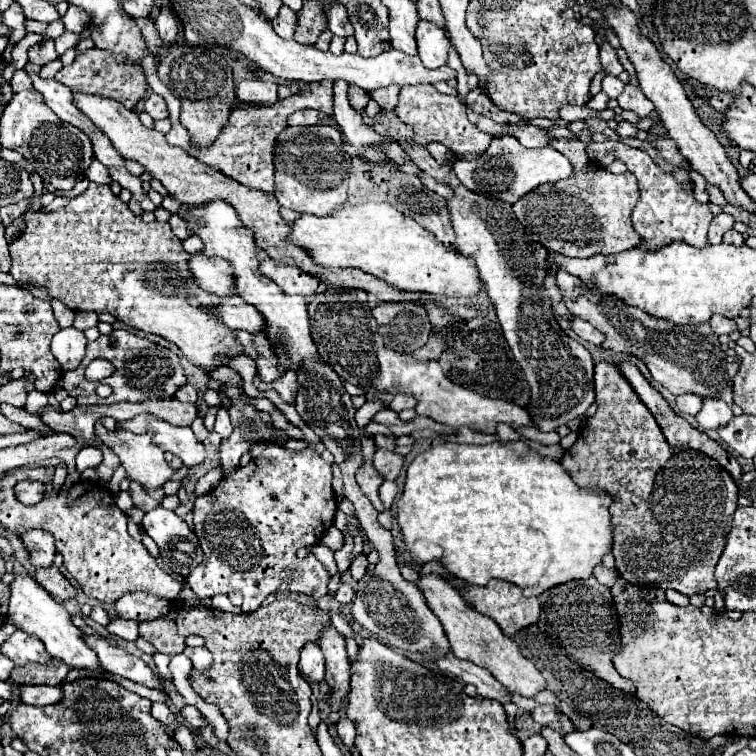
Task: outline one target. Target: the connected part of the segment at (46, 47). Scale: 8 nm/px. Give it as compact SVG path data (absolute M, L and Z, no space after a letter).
M52 40L44 42L42 46L32 46L30 52L28 52L28 60L38 64L38 66L44 66L46 62L56 60L56 58L58 58L58 54L54 52L54 42Z

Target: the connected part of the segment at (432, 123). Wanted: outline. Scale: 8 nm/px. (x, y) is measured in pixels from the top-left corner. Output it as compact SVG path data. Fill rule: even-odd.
M420 84L414 88L402 88L398 96L398 106L394 114L414 130L412 144L426 148L430 142L444 144L458 160L468 160L472 156L480 156L488 150L492 138L476 128L466 116L466 104L460 102L458 96L448 96L438 92L432 84Z

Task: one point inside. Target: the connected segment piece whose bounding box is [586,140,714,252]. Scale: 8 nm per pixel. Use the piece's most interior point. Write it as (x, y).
(666, 211)

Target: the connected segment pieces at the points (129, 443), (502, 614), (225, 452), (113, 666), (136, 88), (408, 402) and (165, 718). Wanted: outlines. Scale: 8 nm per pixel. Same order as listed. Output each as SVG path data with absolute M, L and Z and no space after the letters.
M100 420L95 424L95 434L100 442L118 454L128 478L140 482L144 488L162 487L176 474L164 460L164 452L152 442L150 434L138 436L120 428L108 432Z
M494 578L486 586L468 586L466 582L462 582L462 586L466 588L466 598L472 606L496 620L508 636L514 636L518 630L538 622L540 618L542 608L538 598L526 598L522 588L516 588L516 584Z
M222 384L220 390L222 390L224 396L230 400L228 414L230 414L232 426L234 426L232 436L226 438L226 440L222 440L222 446L220 446L222 470L224 470L224 474L228 476L234 468L238 468L238 460L240 460L240 456L242 456L244 452L248 452L256 442L270 442L274 436L280 436L280 438L276 440L276 444L284 446L284 444L290 440L290 436L288 436L284 430L278 430L278 428L274 428L272 424L268 424L268 422L262 420L262 412L256 410L252 404L248 404L248 396L246 396L246 392L242 390L242 384L240 384L240 386L234 386L234 384Z
M82 632L84 642L96 652L100 668L118 676L124 676L136 684L144 684L148 688L162 688L162 680L148 668L148 664L134 656L128 654L124 648L110 644L106 638L98 634L86 634Z
M92 48L76 56L76 60L70 66L64 66L58 74L56 80L66 84L68 88L80 88L82 92L88 94L100 94L114 98L116 102L122 102L126 108L134 108L138 100L146 96L146 78L144 72L124 60L124 56L112 56L110 52Z
M396 394L392 398L392 402L388 404L388 408L394 412L402 412L402 410L414 408L414 406L416 406L416 400L412 400L412 396L404 396L404 394Z
M153 703L151 706L151 714L158 721L169 726L173 733L180 724L165 703Z

